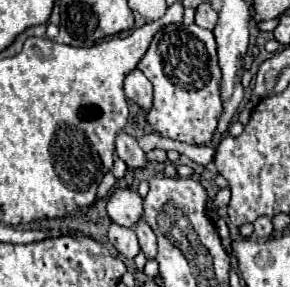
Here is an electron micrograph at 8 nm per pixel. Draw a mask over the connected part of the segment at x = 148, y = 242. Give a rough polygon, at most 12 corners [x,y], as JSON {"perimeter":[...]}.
{"perimeter":[[144,217],[136,223],[142,251],[156,257],[156,235]]}

